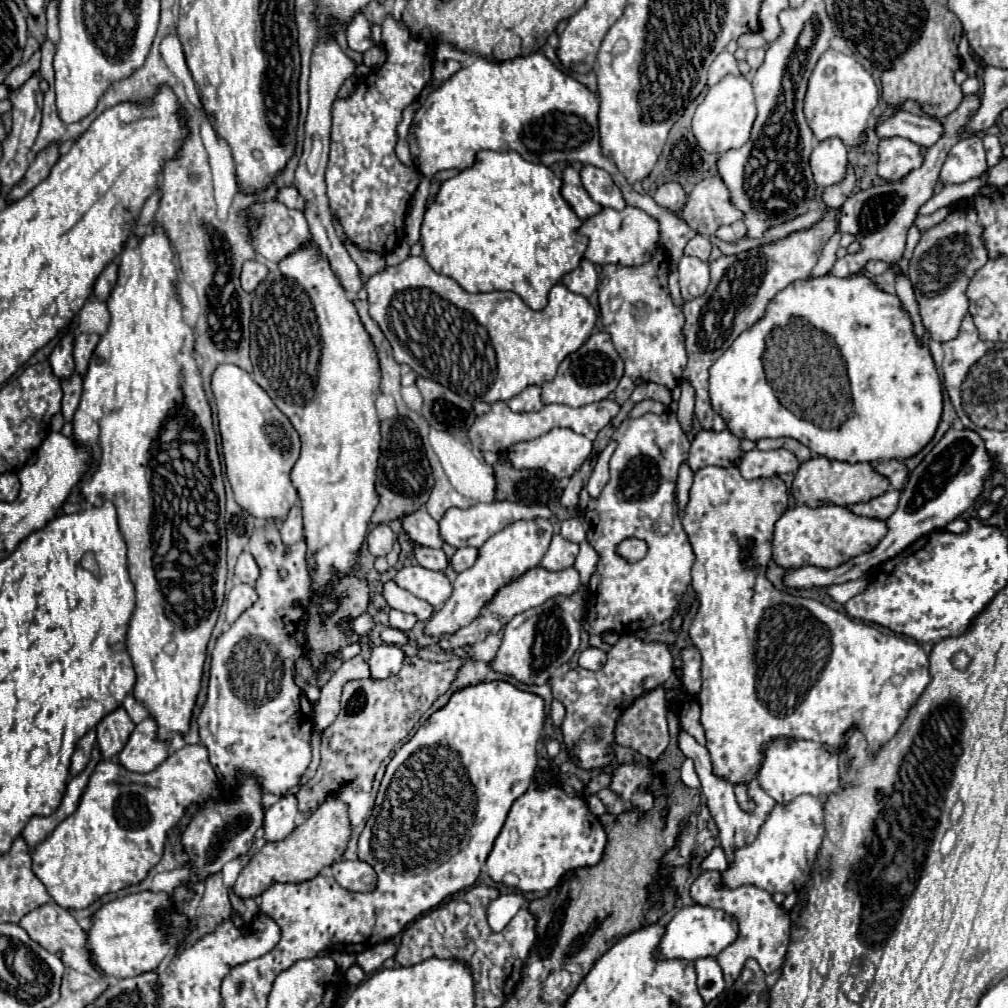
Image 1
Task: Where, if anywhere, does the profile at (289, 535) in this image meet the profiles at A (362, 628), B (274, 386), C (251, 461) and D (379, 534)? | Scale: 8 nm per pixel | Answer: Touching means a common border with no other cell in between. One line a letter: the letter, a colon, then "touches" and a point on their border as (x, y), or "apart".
A: apart
B: touches (302, 518)
C: touches (288, 512)
D: apart

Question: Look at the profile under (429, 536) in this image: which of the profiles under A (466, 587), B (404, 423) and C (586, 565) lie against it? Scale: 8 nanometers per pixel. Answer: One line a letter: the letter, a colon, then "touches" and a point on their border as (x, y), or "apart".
A: apart
B: touches (411, 511)
C: apart

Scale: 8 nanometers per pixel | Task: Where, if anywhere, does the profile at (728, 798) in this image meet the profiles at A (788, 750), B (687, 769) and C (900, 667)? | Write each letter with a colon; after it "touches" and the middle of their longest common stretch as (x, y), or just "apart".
A: touches (766, 793)
B: touches (695, 771)
C: touches (713, 769)

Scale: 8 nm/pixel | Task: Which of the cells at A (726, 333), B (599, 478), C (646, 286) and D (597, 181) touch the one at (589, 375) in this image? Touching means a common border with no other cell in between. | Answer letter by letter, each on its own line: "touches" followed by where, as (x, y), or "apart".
A: apart
B: apart
C: touches (619, 356)
D: apart

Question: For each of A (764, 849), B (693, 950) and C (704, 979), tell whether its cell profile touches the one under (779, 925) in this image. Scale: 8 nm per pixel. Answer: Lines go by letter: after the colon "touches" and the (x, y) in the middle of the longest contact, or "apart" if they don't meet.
A: touches (741, 885)
B: touches (726, 913)
C: touches (721, 970)

